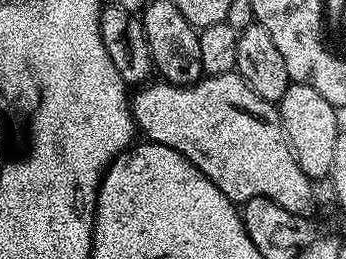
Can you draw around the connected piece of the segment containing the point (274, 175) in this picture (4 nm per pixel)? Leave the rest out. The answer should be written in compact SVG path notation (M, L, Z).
M236 72L204 76L196 84L189 84L187 88L167 82L152 83L137 87L130 96L132 118L136 122L139 135L145 141L178 150L237 206L243 206L252 198L270 198L278 202L282 210L290 210L298 217L303 217L304 212L313 210L312 181L308 179L302 166L298 166L290 150L280 121L279 107L273 101L263 100Z

